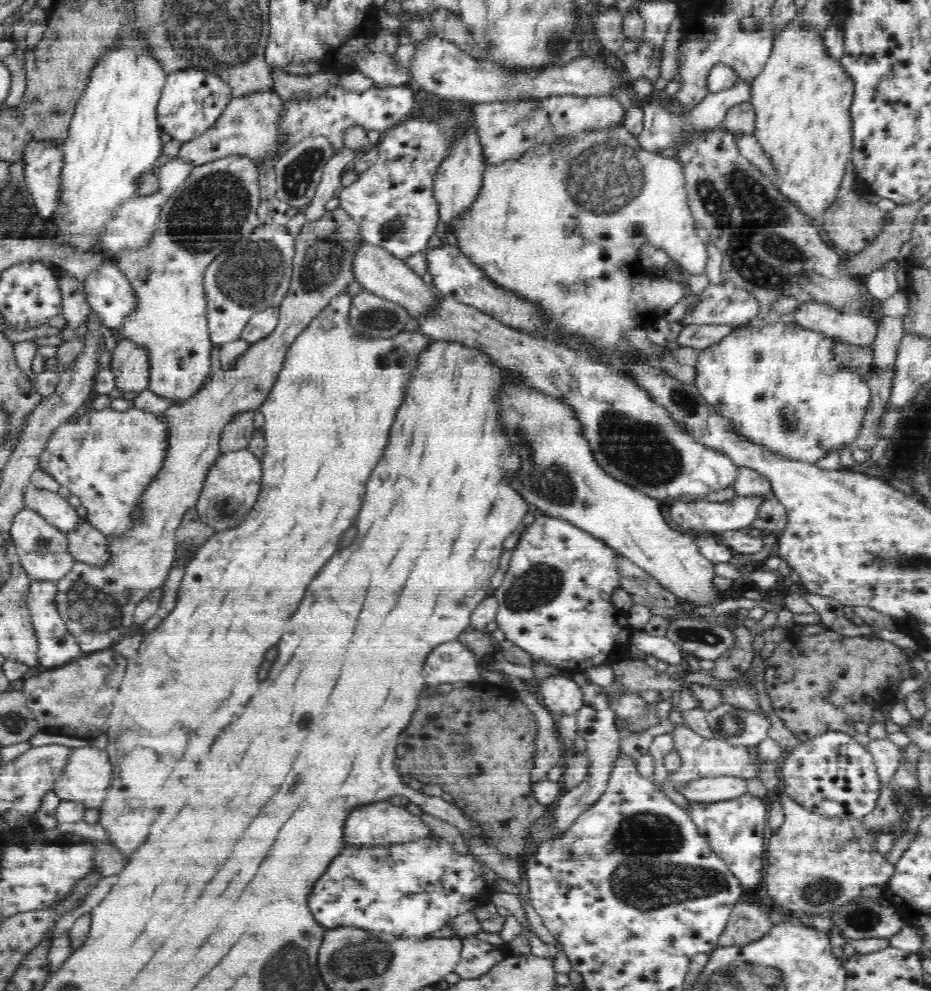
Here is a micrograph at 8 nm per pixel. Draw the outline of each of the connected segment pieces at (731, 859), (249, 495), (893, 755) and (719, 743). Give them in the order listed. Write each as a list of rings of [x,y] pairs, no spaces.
[[[750,793],[722,800],[721,802],[690,802],[686,815],[694,823],[700,834],[709,842],[712,850],[726,863],[730,872],[746,889],[762,885],[764,868],[760,854],[767,846],[767,836],[764,836],[766,818],[768,818],[766,799],[761,799]]]
[[[249,449],[229,455],[219,455],[207,472],[204,488],[195,506],[199,521],[214,531],[216,535],[239,528],[253,510],[262,492],[262,475],[261,459],[252,454]]]
[[[887,738],[871,740],[868,749],[876,765],[880,792],[882,789],[890,789],[891,782],[902,762],[902,749]]]
[[[675,726],[672,735],[675,742],[674,750],[683,760],[679,771],[668,775],[669,782],[673,784],[686,784],[690,780],[713,776],[733,776],[744,780],[758,780],[763,768],[768,763],[773,763],[776,760],[781,761],[785,756],[776,741],[770,738],[760,744],[756,753],[752,753],[746,747],[728,744],[728,741],[724,738],[718,737],[718,739],[710,739],[709,741],[708,739],[702,739],[698,733],[694,733],[688,726]]]

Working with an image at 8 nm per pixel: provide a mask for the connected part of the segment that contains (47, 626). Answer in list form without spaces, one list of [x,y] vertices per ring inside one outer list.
[[[32,579],[29,585],[29,592],[26,596],[27,609],[30,612],[31,625],[37,638],[37,658],[38,666],[53,670],[60,667],[68,666],[84,654],[79,650],[78,645],[74,642],[74,637],[66,631],[58,609],[54,604],[57,587],[55,581],[35,580]]]

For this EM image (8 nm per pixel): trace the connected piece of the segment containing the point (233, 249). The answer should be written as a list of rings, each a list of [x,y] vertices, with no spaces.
[[[262,225],[247,241],[230,246],[213,260],[206,269],[205,295],[209,299],[209,329],[214,344],[220,347],[237,341],[243,328],[258,313],[284,306],[293,282],[293,264],[300,237],[301,234],[294,239],[286,227]]]

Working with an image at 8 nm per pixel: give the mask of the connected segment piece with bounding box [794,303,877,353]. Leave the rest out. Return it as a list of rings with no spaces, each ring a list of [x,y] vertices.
[[[804,303],[794,312],[795,322],[810,330],[834,336],[842,341],[872,353],[877,339],[875,318],[862,315],[840,315],[820,303]]]

